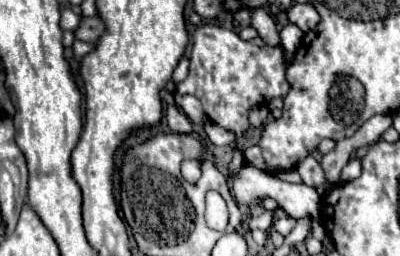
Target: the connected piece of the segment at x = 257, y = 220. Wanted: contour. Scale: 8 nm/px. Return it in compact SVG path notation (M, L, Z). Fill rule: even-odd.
M265 211L263 214L252 217L249 222L249 229L253 231L255 229L261 229L268 231L273 224L274 211Z

